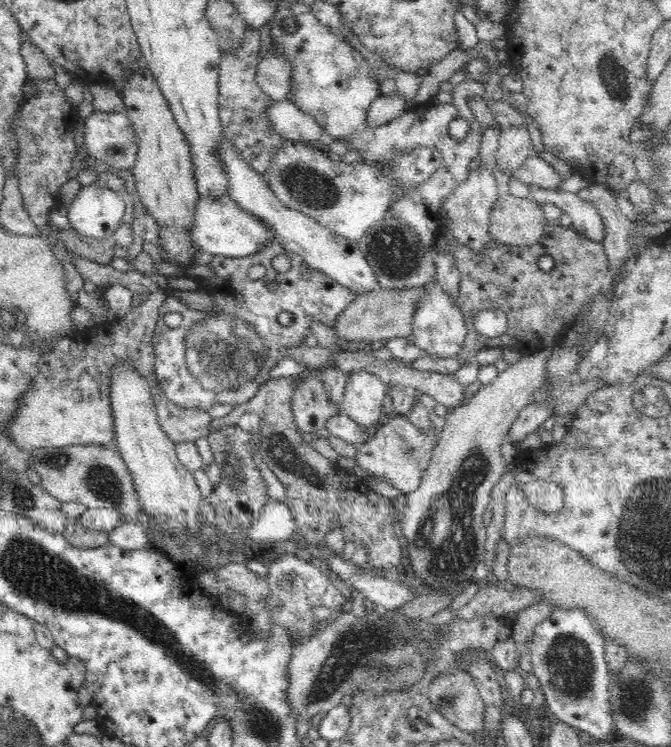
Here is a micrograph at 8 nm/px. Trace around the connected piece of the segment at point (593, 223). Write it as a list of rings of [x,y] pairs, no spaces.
[[[529,187],[530,198],[539,203],[555,204],[566,213],[572,221],[572,227],[580,236],[585,236],[594,242],[604,240],[604,219],[598,209],[589,201],[582,200],[577,193],[567,193],[557,189]]]

